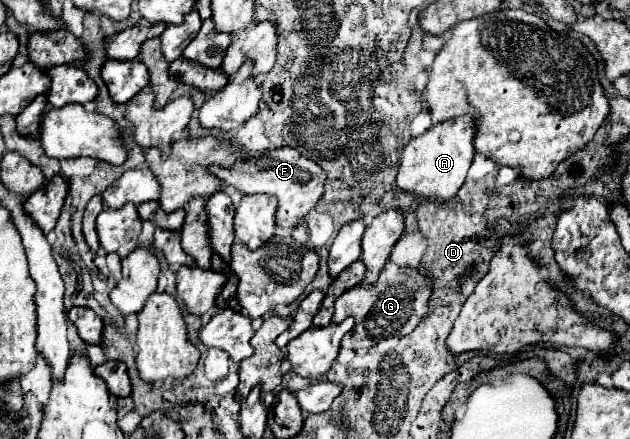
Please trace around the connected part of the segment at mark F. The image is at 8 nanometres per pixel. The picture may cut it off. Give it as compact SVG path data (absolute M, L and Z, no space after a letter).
M281 148L273 150L267 156L259 158L259 164L253 162L237 162L235 168L217 168L211 166L211 172L221 178L227 186L233 186L245 194L273 194L279 198L279 214L277 222L281 228L293 230L303 218L317 206L323 196L323 184L327 174L309 158L305 158L299 150Z

